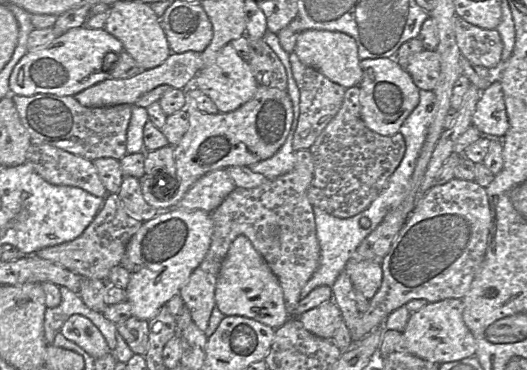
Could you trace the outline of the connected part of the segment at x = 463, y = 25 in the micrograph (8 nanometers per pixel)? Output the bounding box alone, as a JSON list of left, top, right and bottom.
[456,16,503,70]

